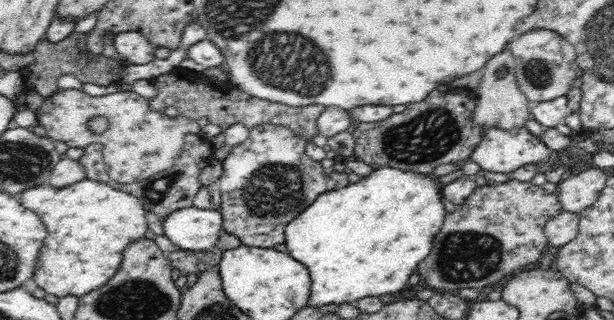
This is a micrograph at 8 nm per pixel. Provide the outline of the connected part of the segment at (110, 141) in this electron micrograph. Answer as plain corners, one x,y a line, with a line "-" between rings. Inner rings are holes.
59,89
44,99
36,114
39,125
52,140
64,141
69,147
79,149
89,144
100,144
106,172
117,185
149,180
155,174
171,169
179,161
185,135
200,133
197,120
183,115
169,117
152,109
146,97
120,90
91,96
83,90
-
97,116
107,120
107,130
102,133
94,132
88,125

